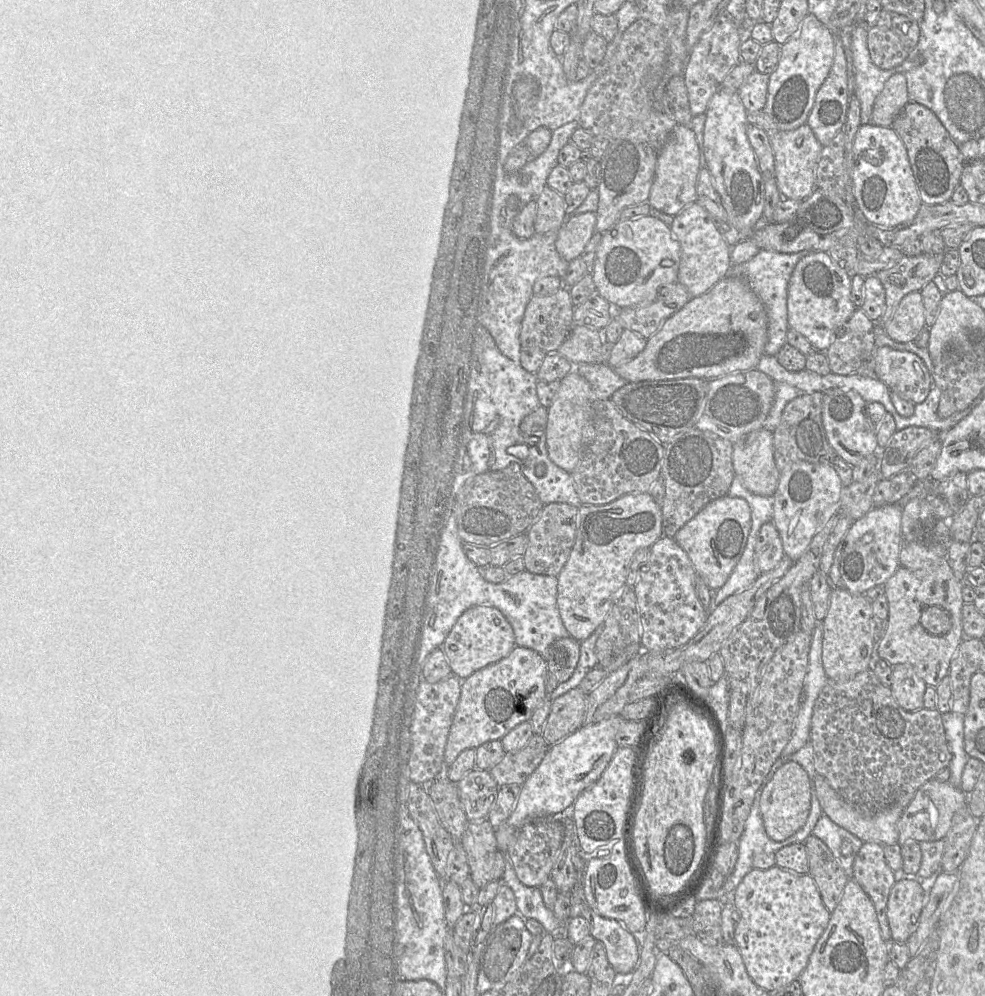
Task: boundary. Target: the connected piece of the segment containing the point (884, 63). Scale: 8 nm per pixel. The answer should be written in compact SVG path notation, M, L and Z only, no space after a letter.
M876 26L868 28L867 48L872 62L882 70L899 66L910 53L896 33Z

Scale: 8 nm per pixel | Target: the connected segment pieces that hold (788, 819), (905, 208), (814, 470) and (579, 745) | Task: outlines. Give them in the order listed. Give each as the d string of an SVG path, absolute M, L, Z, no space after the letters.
M785 761L762 787L759 807L765 831L772 840L780 842L794 835L805 824L811 807L810 780L802 766Z
M861 125L853 142L852 185L855 200L865 219L879 227L895 227L912 220L923 204L907 149L891 127Z
M805 461L783 469L773 495L773 517L782 541L785 555L794 563L809 546L813 536L836 513L840 512L843 484L831 464L814 464Z
M616 715L598 723L583 725L562 741L551 745L539 766L522 785L513 813L495 829L497 846L501 852L507 853L517 832L527 821L561 814L600 778L618 748L616 733L624 720L621 715Z

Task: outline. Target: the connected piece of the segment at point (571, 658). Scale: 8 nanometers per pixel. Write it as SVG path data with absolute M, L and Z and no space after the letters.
M570 636L557 639L547 647L540 655L544 658L548 672L553 674L559 683L570 679L579 660L579 642Z

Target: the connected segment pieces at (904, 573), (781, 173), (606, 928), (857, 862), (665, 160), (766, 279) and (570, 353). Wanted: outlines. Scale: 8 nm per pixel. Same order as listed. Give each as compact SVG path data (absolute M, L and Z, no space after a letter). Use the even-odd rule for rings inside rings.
M947 562L933 571L913 571L900 566L883 585L889 613L884 636L876 643L879 658L891 666L911 665L927 685L937 687L949 675L950 662L966 637L962 630L962 583ZM928 606L939 606L949 612L952 626L945 635L932 635L921 625L922 611Z
M764 111L747 114L749 123L762 128L769 135L775 155L775 178L782 198L798 201L807 199L816 189L817 168L822 145L806 123L795 130L782 131Z
M583 898L581 916L589 924L590 935L604 945L607 959L616 973L631 974L640 960L638 941L621 923L600 916Z
M864 842L859 851L854 856L852 878L869 896L875 907L882 937L885 941L891 942L891 933L887 920L887 902L890 890L897 879L899 873L895 873L888 865L884 847L874 842Z
M677 124L659 153L648 203L665 214L676 216L686 206L697 201L697 178L700 170L696 135L691 128Z
M761 249L750 260L733 266L729 275L744 278L762 301L768 317L768 339L765 346L765 353L774 357L776 357L780 349L787 343L787 333L790 329L787 321L789 280L795 266L807 253L809 252L782 253Z
M574 324L558 353L575 367L583 363L600 363L598 354L604 340L602 330Z

